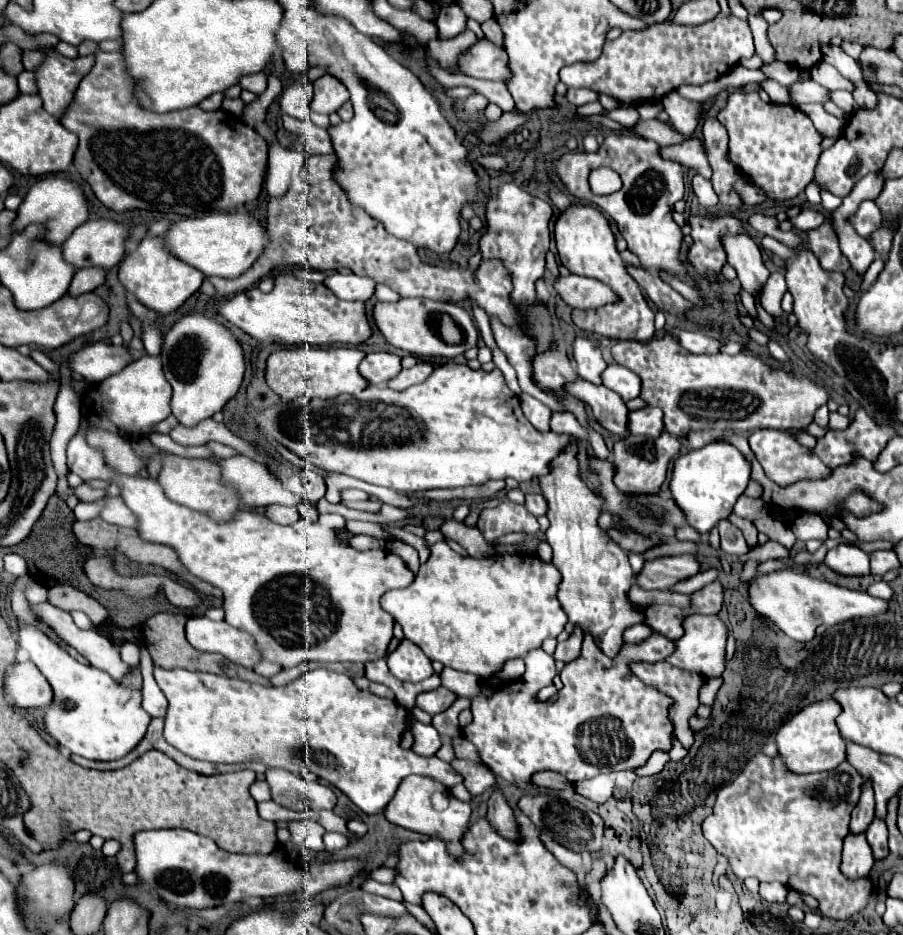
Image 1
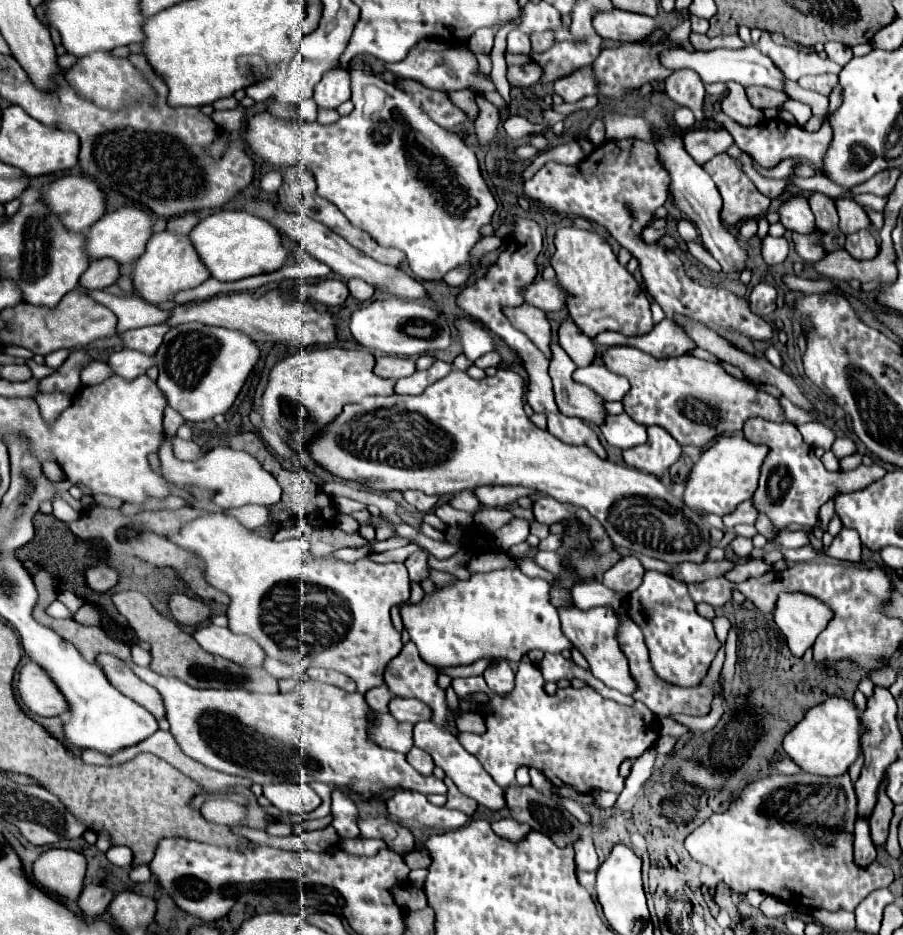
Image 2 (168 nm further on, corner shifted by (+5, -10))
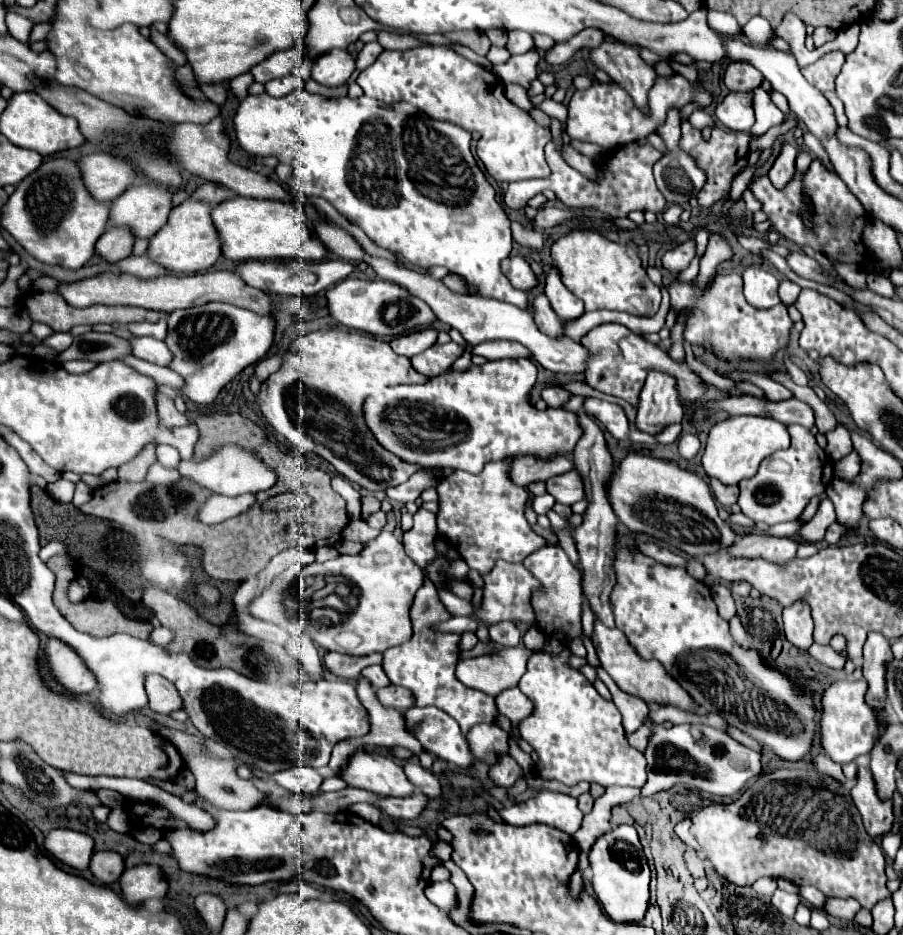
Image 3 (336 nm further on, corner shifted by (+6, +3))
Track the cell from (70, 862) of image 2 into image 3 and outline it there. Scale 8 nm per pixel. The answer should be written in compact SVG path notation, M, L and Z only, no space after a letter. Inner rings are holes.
M54 829L46 835L44 847L58 861L70 865L76 871L84 871L88 869L94 841L86 833L70 829Z

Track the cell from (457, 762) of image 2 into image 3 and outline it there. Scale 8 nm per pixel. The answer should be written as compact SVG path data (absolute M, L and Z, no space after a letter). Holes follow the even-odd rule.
M410 707L406 711L406 723L418 735L422 747L436 757L446 759L462 771L474 767L476 761L458 723L438 707Z

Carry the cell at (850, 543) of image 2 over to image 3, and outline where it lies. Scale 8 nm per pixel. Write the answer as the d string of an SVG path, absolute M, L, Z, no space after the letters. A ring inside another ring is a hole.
M832 479L826 489L828 499L832 499L836 509L836 523L840 523L846 531L858 531L862 519L862 499L864 491L858 485L850 485L846 481Z

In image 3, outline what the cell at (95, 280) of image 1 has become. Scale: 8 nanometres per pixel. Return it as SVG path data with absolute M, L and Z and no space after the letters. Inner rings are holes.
M110 227L96 241L96 255L108 263L118 263L132 253L132 243L134 235L130 235L130 231L126 231L124 227Z

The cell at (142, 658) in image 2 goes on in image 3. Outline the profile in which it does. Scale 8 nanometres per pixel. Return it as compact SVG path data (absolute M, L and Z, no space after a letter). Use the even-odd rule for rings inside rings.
M156 627L156 629L150 633L150 637L148 637L148 639L150 639L152 643L158 643L158 645L162 645L162 647L164 647L164 645L168 645L168 643L170 643L170 639L172 639L172 637L174 637L174 635L172 635L172 631L170 631L168 627Z

